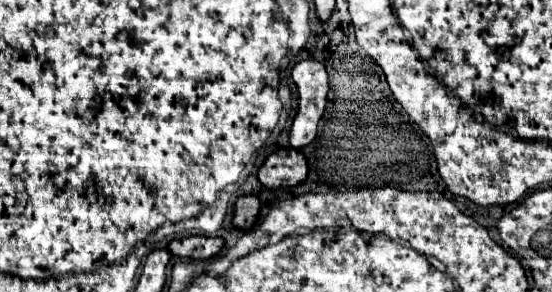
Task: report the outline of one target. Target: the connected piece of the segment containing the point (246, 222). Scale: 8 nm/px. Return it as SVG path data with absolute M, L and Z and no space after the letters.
M252 194L240 196L234 204L234 216L232 216L234 228L240 228L240 230L254 228L258 220L258 212L260 212L260 200L256 196Z

